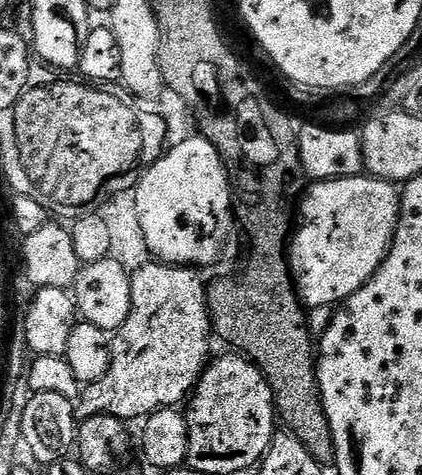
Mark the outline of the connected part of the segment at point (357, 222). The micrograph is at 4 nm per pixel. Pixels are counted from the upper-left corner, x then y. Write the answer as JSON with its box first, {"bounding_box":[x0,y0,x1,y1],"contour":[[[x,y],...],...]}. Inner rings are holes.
{"bounding_box":[288,176,402,308],"contour":[[[373,176],[318,180],[313,185],[305,191],[302,227],[299,230],[297,227],[292,238],[294,243],[289,243],[288,261],[298,288],[298,297],[303,303],[310,308],[318,305],[334,308],[362,289],[382,267],[382,261],[390,253],[394,245],[394,234],[398,231],[398,220],[402,216],[402,196],[395,183]]]}

